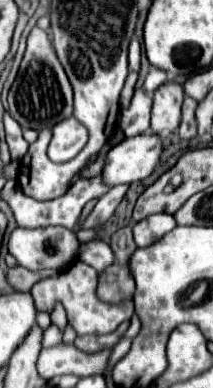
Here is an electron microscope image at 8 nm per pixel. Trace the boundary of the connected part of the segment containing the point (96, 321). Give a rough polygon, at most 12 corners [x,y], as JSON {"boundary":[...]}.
{"boundary":[[77,261],[31,287],[35,307],[61,301],[77,335],[113,333],[133,315],[97,297],[97,271]]}

